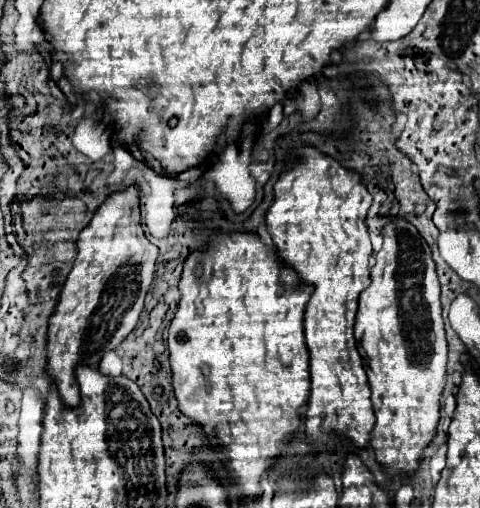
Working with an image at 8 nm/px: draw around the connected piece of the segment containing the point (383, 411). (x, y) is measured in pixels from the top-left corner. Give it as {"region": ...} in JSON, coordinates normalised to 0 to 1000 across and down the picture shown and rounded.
{"region":[[[810,433],[798,449],[798,488],[781,504],[781,524],[773,528],[773,559],[752,575],[748,614],[740,626],[740,669],[744,689],[756,701],[760,732],[773,760],[773,791],[781,807],[781,839],[773,850],[773,878],[781,886],[785,909],[802,917],[806,933],[856,933],[869,925],[869,909],[881,898],[881,882],[906,858],[915,831],[915,783],[927,760],[927,717],[931,717],[931,673],[919,626],[919,559],[910,551],[906,516],[898,492],[852,441],[852,433]]]}

